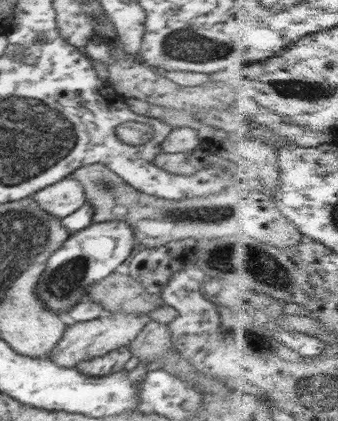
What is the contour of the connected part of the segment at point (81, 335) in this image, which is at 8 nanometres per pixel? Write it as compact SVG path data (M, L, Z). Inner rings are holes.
M106 314L87 321L77 321L66 327L61 335L61 341L48 353L48 359L59 367L73 367L80 361L87 361L92 357L101 357L109 351L117 350L128 344L143 330L147 322L151 321L145 314Z

